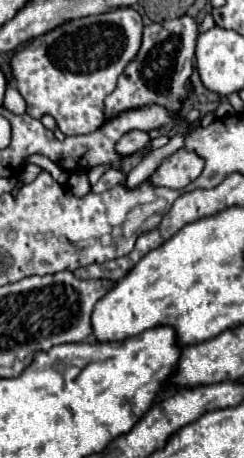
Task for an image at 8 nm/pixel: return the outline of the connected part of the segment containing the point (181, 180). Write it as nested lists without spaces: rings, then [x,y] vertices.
[[[178,149],[170,159],[166,159],[158,171],[150,177],[154,185],[164,185],[170,189],[184,189],[192,183],[204,169],[204,161],[186,149]]]

